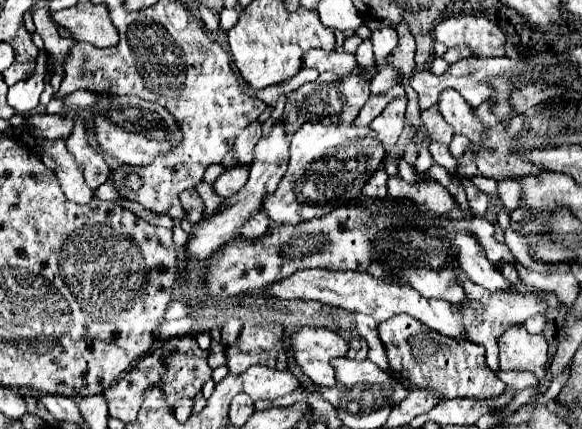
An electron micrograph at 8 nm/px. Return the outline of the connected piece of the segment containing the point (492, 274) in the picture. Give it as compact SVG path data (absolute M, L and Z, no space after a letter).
M460 231L452 243L458 247L458 263L464 269L464 273L474 281L476 285L498 293L498 291L510 291L514 285L510 285L498 269L486 259L484 249L476 243L474 237L470 237L466 231Z

